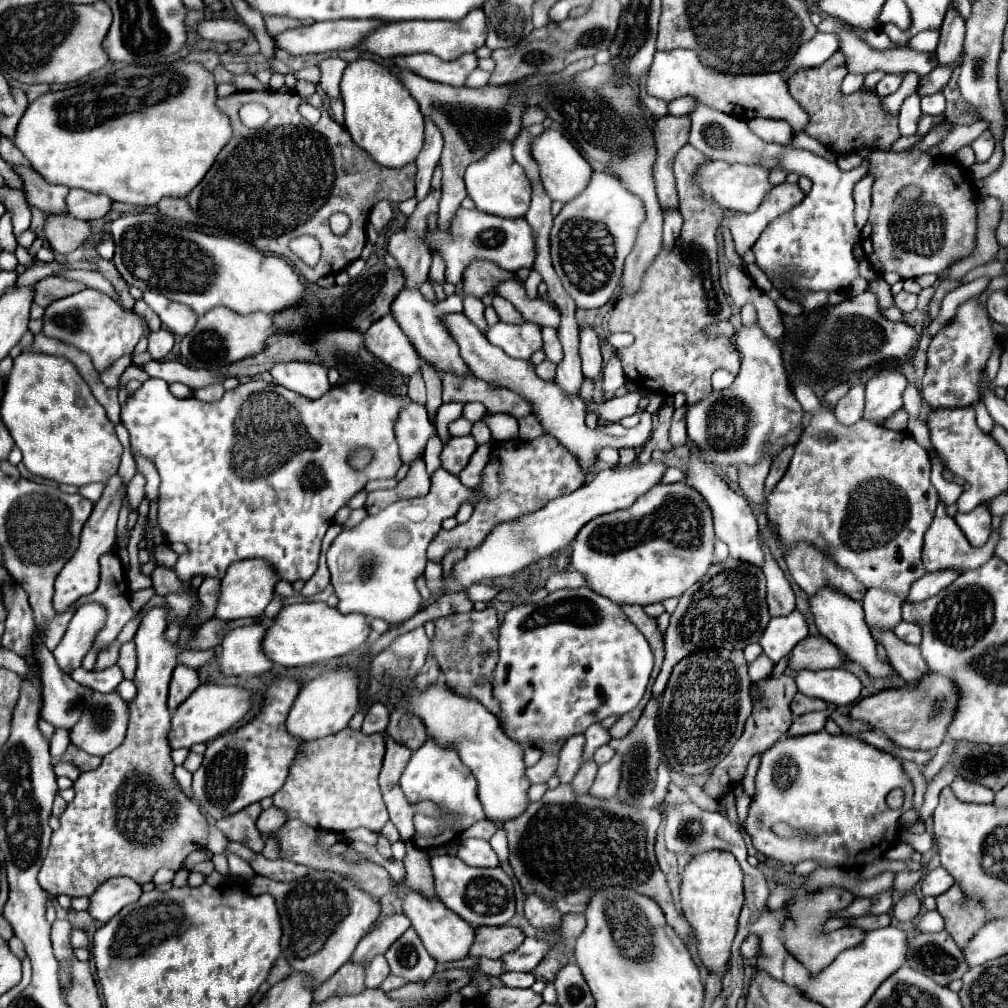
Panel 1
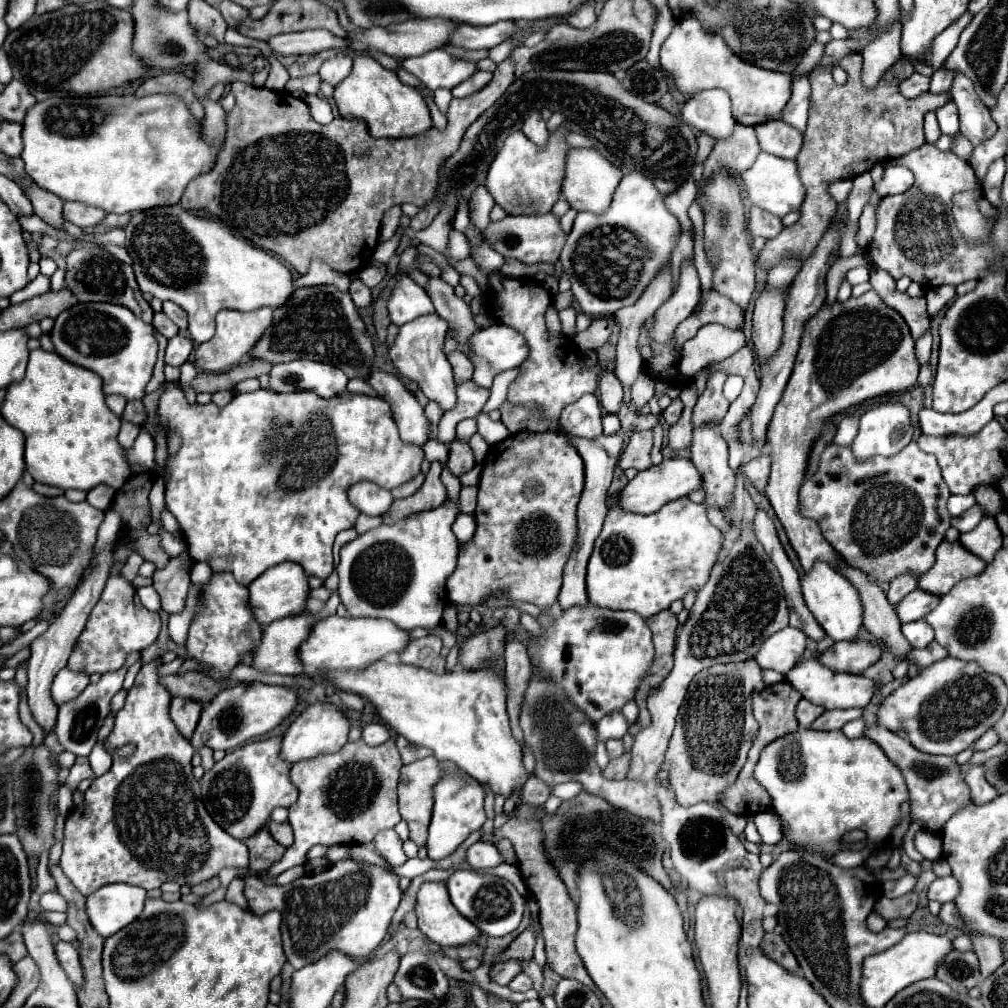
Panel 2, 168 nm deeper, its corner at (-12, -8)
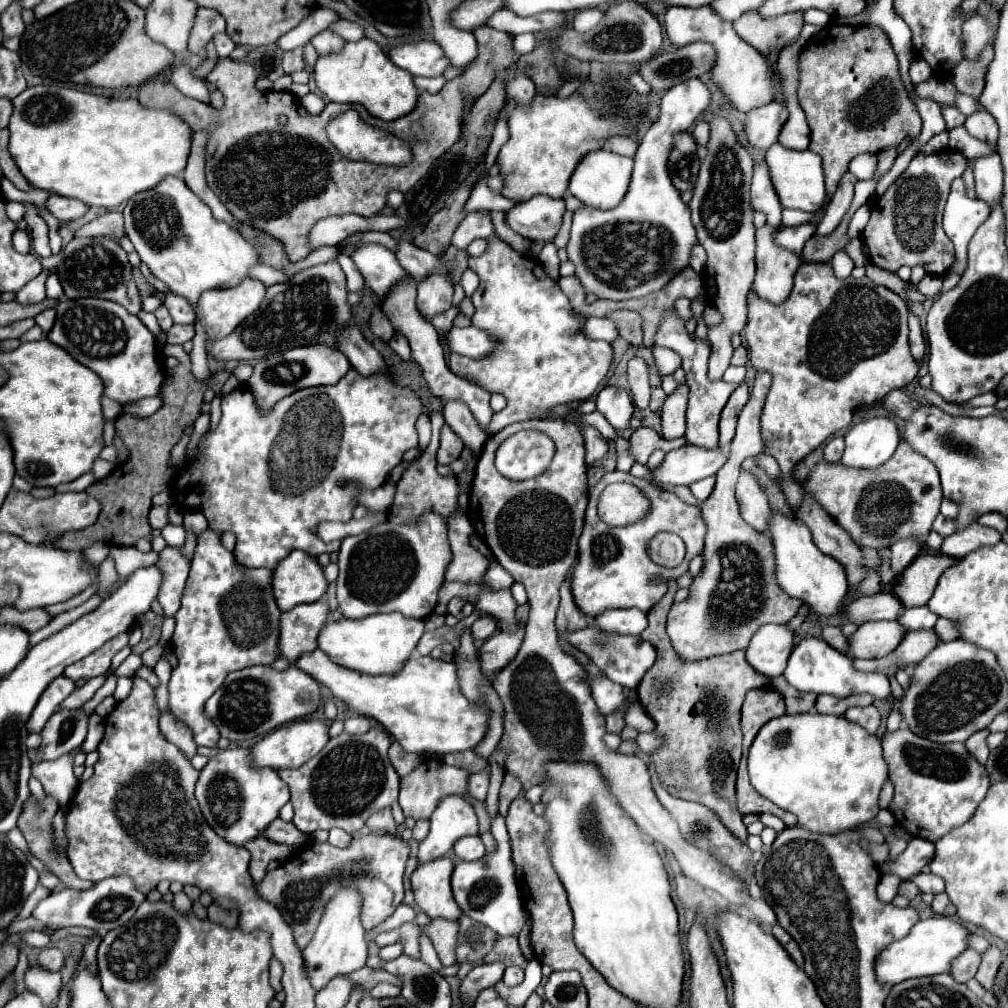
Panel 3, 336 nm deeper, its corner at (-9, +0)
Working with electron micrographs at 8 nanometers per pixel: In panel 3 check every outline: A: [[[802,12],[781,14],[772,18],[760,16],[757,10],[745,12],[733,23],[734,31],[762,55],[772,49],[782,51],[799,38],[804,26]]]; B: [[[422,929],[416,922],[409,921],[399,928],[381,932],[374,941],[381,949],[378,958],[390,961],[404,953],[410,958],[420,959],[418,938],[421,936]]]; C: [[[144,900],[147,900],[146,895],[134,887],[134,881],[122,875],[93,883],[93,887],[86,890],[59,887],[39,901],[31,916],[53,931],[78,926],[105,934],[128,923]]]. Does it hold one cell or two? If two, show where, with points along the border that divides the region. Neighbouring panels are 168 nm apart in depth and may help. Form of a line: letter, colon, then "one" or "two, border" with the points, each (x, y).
A: one
B: two, border (380, 948), (400, 940), (403, 952)
C: one

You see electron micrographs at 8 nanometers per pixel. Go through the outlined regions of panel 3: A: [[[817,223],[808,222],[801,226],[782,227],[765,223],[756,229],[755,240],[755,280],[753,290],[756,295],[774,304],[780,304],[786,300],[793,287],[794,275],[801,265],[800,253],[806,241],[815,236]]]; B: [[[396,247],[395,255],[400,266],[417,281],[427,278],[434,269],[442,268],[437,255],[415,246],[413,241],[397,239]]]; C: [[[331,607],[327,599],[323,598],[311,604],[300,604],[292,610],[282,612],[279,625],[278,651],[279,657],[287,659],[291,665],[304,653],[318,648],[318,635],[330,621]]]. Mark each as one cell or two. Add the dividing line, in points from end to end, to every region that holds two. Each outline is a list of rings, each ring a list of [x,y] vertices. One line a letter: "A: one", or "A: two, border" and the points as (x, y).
A: two, border (782, 227), (774, 236), (774, 240), (799, 254)
B: one
C: one

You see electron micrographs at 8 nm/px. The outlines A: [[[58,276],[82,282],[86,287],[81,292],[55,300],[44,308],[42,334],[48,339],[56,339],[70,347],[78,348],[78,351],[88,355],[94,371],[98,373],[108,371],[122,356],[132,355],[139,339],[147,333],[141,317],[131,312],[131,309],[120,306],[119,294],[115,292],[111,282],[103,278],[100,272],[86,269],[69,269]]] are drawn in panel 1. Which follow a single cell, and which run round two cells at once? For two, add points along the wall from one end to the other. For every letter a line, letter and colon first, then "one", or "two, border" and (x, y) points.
A: two, border (86, 287), (99, 289), (109, 295), (119, 305)

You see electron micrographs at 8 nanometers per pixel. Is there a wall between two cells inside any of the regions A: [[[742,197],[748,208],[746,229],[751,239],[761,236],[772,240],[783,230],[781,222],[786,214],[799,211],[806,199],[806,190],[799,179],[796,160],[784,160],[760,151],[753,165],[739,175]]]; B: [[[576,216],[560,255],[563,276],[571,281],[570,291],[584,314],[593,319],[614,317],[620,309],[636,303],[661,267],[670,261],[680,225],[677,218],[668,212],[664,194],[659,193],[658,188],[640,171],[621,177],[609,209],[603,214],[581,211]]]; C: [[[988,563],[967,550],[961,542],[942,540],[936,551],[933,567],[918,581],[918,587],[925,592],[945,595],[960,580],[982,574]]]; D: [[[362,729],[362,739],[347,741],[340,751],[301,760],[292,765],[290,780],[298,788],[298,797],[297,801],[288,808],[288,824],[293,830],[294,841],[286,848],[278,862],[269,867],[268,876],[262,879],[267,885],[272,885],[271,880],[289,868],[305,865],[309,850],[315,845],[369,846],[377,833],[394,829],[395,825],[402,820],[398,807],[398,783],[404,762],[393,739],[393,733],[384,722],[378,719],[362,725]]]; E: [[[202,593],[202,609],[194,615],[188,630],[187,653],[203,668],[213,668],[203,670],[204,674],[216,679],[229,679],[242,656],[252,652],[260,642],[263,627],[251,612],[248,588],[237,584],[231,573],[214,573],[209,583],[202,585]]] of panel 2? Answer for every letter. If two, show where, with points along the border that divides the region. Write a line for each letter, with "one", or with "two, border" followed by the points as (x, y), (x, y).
A: two, border (748, 208), (750, 206), (757, 206), (768, 213), (773, 213), (782, 218)
B: one
C: one
D: two, border (392, 738), (376, 745), (370, 745), (361, 739)
E: one

